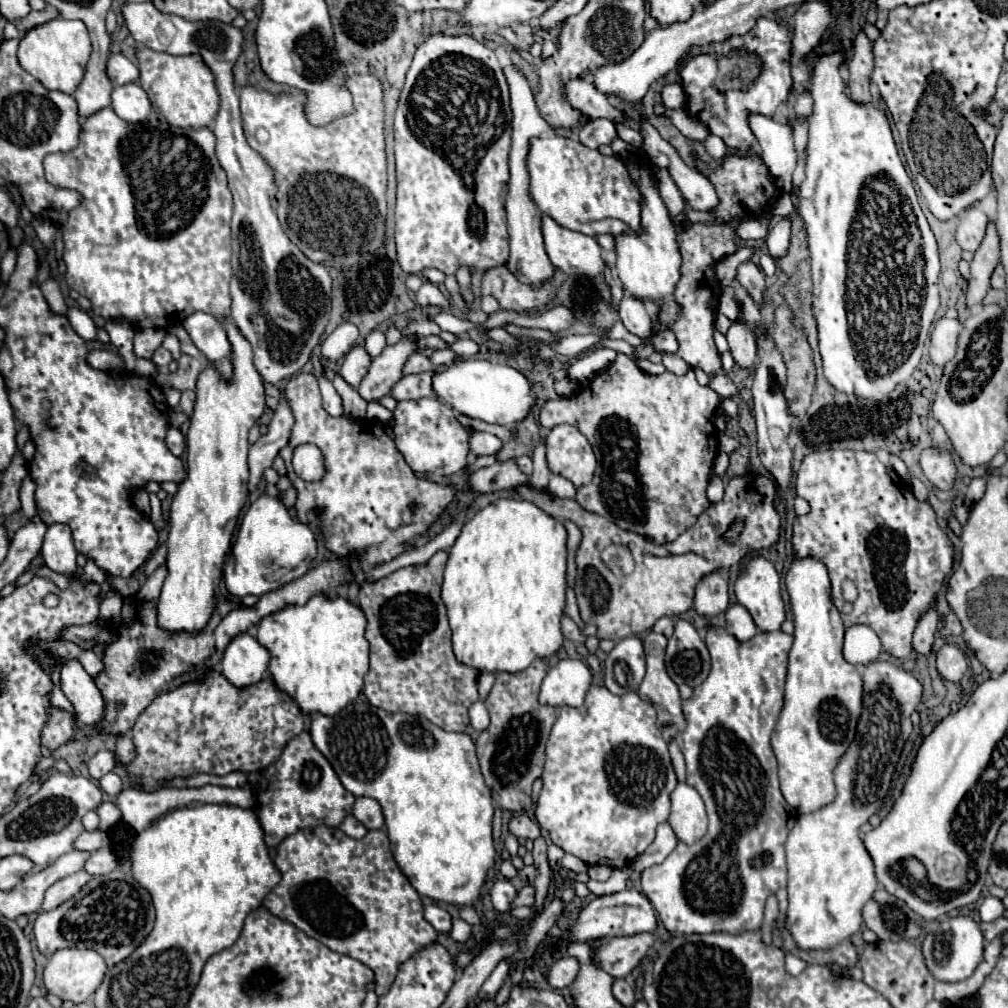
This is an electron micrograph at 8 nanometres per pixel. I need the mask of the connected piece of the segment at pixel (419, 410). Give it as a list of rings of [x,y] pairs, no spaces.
[[[437,398],[399,402],[393,410],[393,418],[385,426],[385,432],[393,438],[397,450],[403,454],[405,462],[417,474],[451,476],[467,466],[467,456],[471,452],[471,432],[457,422],[453,408],[439,402]]]

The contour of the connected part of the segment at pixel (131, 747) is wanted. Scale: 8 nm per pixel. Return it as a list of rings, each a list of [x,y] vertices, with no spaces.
[[[131,734],[119,736],[119,738],[117,738],[117,750],[115,750],[115,760],[117,760],[117,764],[127,766],[127,764],[133,762],[133,756],[137,756],[137,752],[135,752],[135,744],[133,744]]]

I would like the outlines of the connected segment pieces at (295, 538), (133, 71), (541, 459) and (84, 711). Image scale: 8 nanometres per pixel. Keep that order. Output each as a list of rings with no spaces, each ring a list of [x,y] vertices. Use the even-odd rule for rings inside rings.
[[[259,496],[243,516],[243,522],[237,530],[235,544],[223,568],[227,590],[233,596],[255,594],[261,596],[261,580],[267,574],[263,568],[265,560],[275,560],[275,566],[287,570],[309,568],[317,558],[317,538],[307,524],[301,524],[289,516],[289,510],[271,496]]]
[[[111,54],[107,60],[105,72],[107,72],[113,86],[129,84],[129,82],[135,82],[139,78],[137,66],[131,60],[127,60],[123,54]]]
[[[539,444],[533,452],[533,474],[529,478],[529,484],[537,490],[543,490],[547,488],[549,484],[549,478],[551,478],[551,472],[547,470],[547,460],[545,460],[545,444]]]
[[[77,660],[61,664],[61,690],[73,704],[75,716],[81,724],[93,726],[103,716],[103,698],[93,678],[83,670]]]

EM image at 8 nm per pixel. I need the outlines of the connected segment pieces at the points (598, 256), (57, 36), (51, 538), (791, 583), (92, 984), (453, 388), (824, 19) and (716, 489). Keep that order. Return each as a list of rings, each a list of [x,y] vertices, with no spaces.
[[[549,216],[541,218],[541,228],[545,236],[545,250],[555,268],[569,276],[603,276],[603,250],[595,238],[567,230]]]
[[[61,16],[27,30],[21,36],[17,50],[19,64],[25,72],[35,76],[43,86],[47,86],[47,90],[63,90],[65,94],[73,94],[79,86],[89,54],[91,42],[87,26],[81,20],[65,20]]]
[[[51,524],[43,538],[41,556],[49,570],[71,576],[77,570],[77,566],[75,566],[77,552],[73,546],[71,528],[65,524]]]
[[[797,558],[785,584],[795,620],[795,640],[789,652],[785,704],[771,746],[779,762],[779,782],[787,804],[799,814],[807,814],[835,800],[833,770],[855,738],[863,708],[863,678],[841,654],[845,628],[831,602],[827,568],[815,558]]]
[[[63,948],[63,950],[57,950],[51,956],[51,960],[47,962],[47,966],[43,970],[43,984],[45,984],[47,992],[59,996],[61,1000],[69,1000],[73,1004],[81,1004],[81,1002],[87,1002],[91,998],[91,994],[101,984],[105,972],[107,972],[107,964],[95,950]]]
[[[465,360],[451,364],[445,372],[433,376],[433,390],[459,414],[501,426],[513,426],[513,422],[525,420],[537,402],[531,382],[519,370],[491,360]]]
[[[825,2],[801,4],[801,8],[793,16],[793,52],[791,52],[793,66],[801,62],[801,58],[819,44],[829,22],[831,12],[825,6]]]
[[[713,474],[709,480],[709,488],[707,488],[707,496],[711,502],[717,502],[719,498],[723,498],[723,480],[721,476]]]

